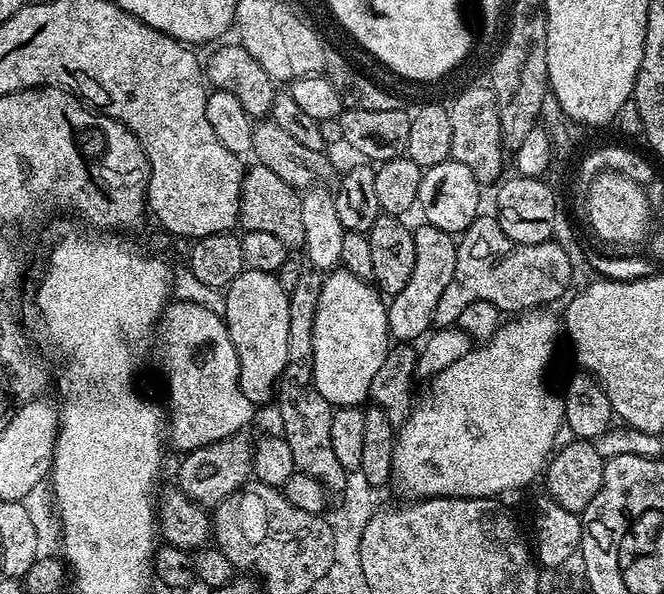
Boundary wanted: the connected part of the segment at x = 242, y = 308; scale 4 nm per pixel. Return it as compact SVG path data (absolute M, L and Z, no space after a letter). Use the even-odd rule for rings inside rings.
M245 267L244 271L230 282L224 292L226 300L226 314L223 317L224 324L228 327L230 341L237 351L238 366L240 367L240 382L242 392L250 400L253 406L273 403L278 392L280 377L284 375L286 366L286 342L290 338L290 306L288 305L288 293L279 286L279 278L271 272L254 270Z

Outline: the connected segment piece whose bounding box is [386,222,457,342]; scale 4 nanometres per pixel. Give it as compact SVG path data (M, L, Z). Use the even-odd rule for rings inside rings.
M427 222L421 225L420 229L417 227L412 233L414 274L410 274L410 282L406 282L406 287L397 296L391 297L386 304L388 330L391 339L396 342L419 341L433 327L432 315L438 306L438 298L442 298L446 286L450 286L450 278L454 278L457 241L453 233L438 230Z

